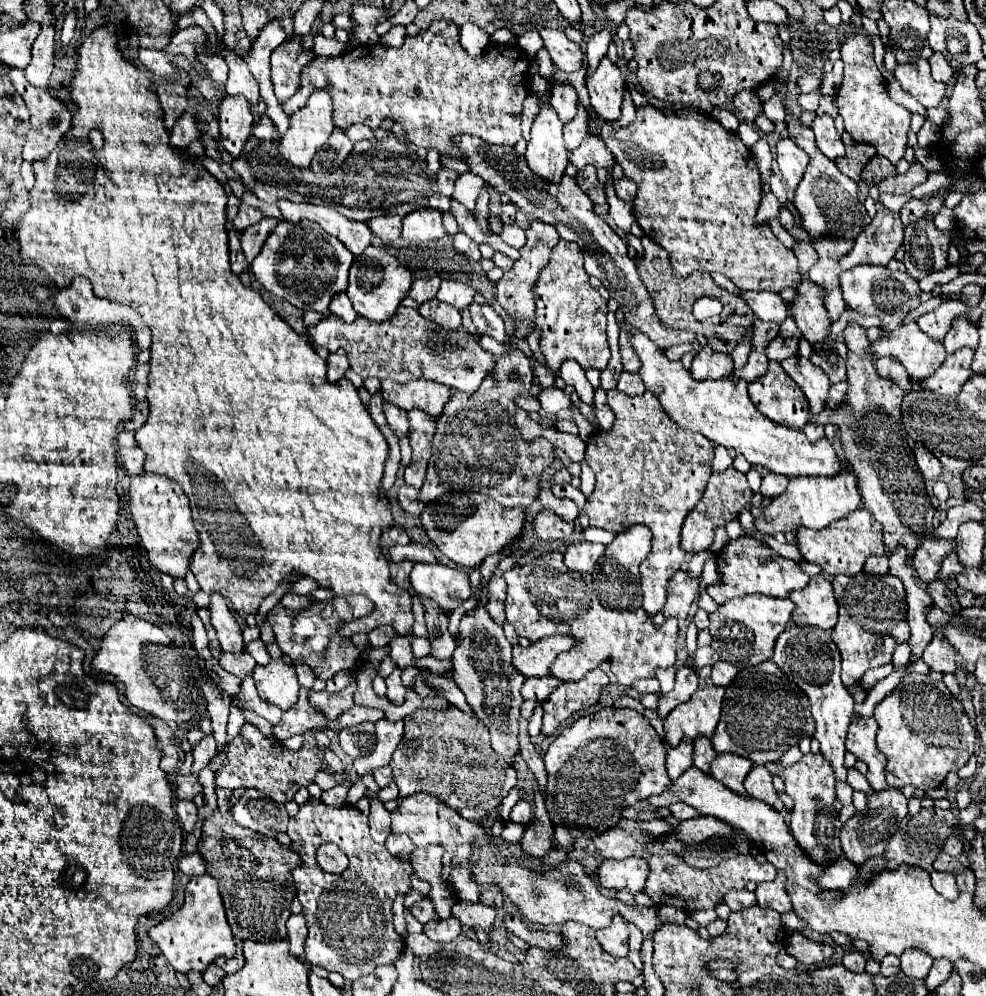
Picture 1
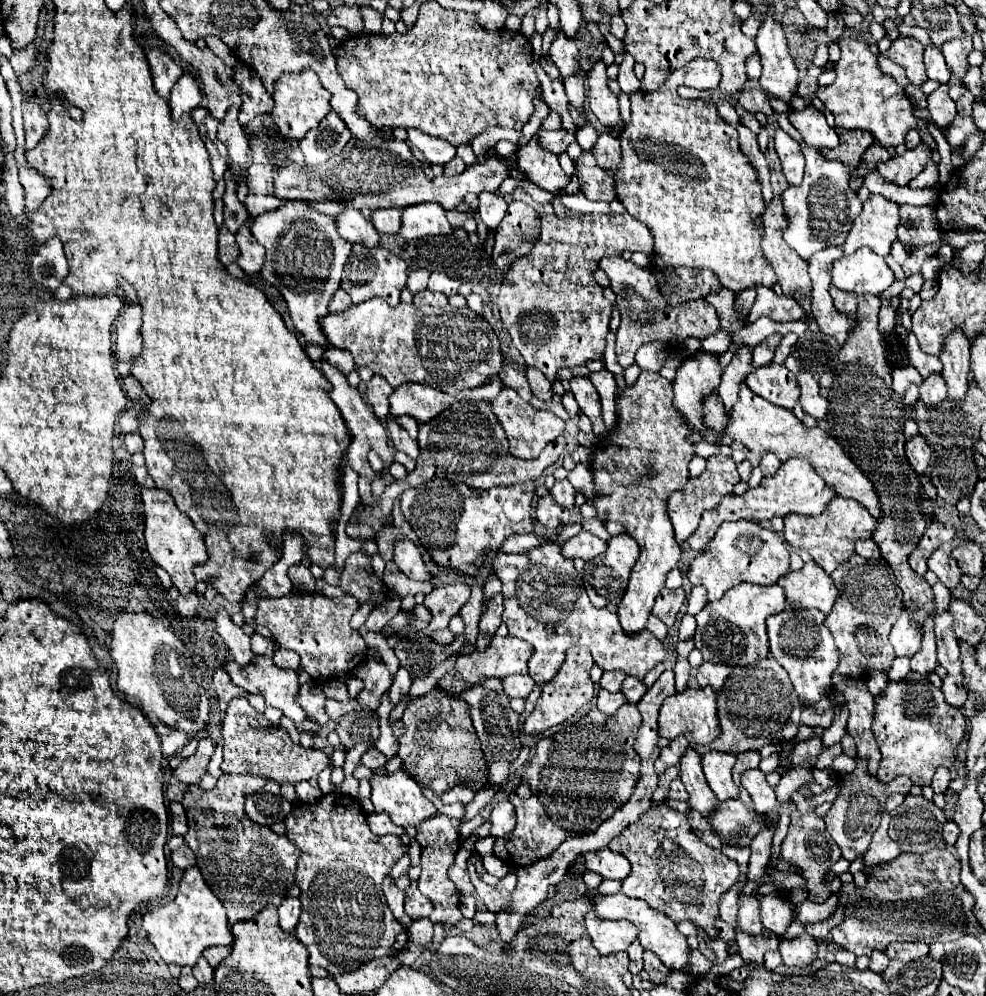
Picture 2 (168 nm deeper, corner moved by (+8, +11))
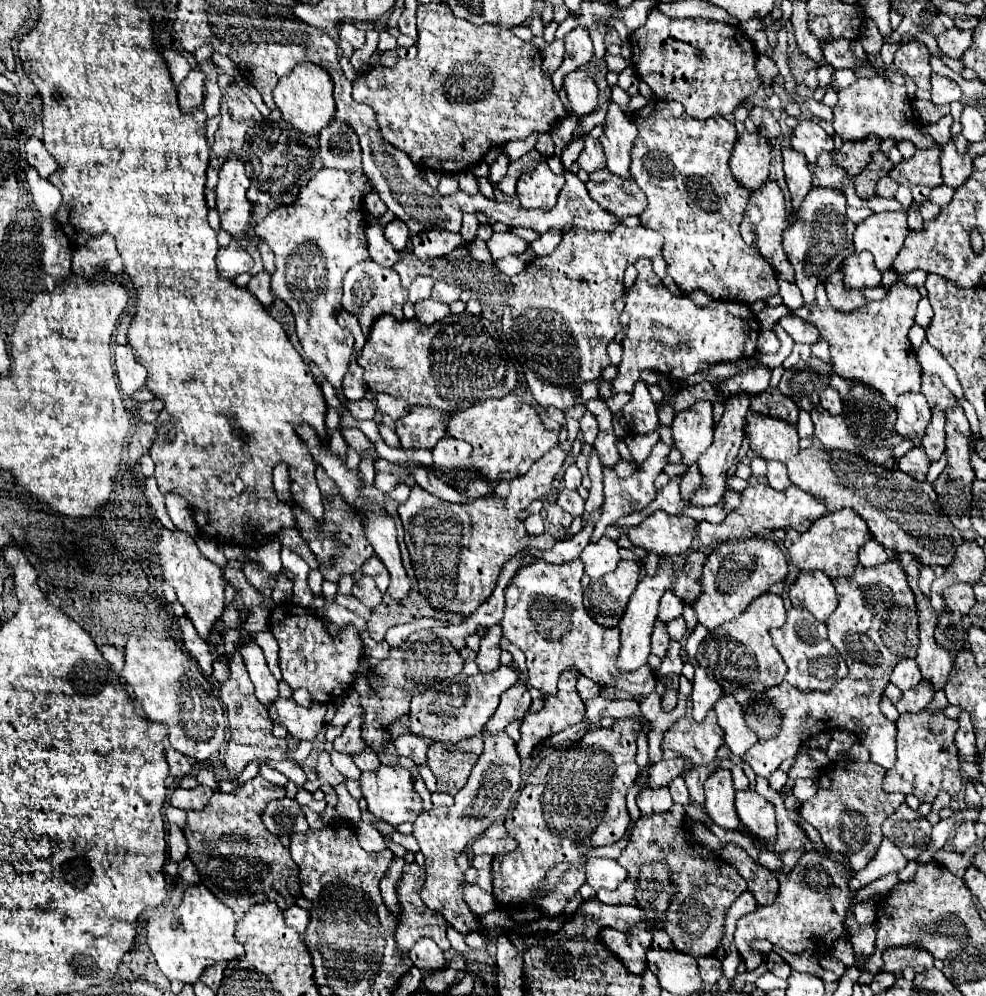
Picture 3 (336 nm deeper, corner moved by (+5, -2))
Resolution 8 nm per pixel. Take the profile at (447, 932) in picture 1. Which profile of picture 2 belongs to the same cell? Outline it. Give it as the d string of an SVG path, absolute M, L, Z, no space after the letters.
M417 919L409 927L409 941L427 949L433 939L433 923L429 919Z

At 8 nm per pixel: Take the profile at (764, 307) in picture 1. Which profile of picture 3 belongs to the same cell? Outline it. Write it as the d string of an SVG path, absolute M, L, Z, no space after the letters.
M786 314L778 320L778 324L786 330L786 334L794 340L794 342L804 342L804 344L812 344L816 342L818 336L818 328L806 320L802 320L796 314Z

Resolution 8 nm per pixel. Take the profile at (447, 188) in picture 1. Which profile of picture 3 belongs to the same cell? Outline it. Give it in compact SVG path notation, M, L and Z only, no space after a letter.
M462 170L460 176L460 190L466 192L466 194L476 194L478 192L478 182L476 182L476 176L472 174L472 170Z

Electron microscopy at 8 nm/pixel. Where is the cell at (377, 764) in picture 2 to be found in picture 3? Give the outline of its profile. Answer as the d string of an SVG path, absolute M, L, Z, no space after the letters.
M366 748L362 754L354 756L354 762L358 764L360 770L368 770L368 772L376 772L382 766L382 760L378 758L376 752L372 752L370 748Z

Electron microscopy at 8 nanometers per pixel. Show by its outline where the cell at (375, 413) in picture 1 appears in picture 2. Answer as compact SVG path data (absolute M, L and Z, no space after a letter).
M373 375L373 379L367 383L367 399L379 419L385 419L389 415L389 395L391 393L393 393L393 387L381 375Z

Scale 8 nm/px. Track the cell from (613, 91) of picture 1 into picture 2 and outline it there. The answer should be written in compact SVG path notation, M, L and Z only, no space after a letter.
M599 61L589 71L589 107L601 125L605 125L607 129L619 129L619 135L621 135L623 123L621 123L619 103L617 103L617 97L607 87L609 79L605 69L607 69L605 63Z

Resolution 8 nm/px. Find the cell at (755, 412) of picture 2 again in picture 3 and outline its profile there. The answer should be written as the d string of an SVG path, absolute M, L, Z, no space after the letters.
M748 412L744 434L750 442L750 450L764 460L782 462L796 486L826 500L828 512L852 508L862 516L874 540L886 550L912 552L926 566L948 566L952 562L962 536L938 506L936 492L928 482L918 482L900 470L890 472L882 466L870 466L870 462L844 450L820 450L814 446L802 450L798 446L800 438L796 426L758 412Z

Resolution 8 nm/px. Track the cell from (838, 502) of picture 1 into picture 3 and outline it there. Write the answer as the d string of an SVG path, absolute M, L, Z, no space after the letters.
M752 484L742 492L742 502L738 508L734 508L724 522L711 524L703 521L697 524L697 535L705 547L710 547L712 542L726 542L726 540L736 540L739 538L752 538L764 532L772 532L778 528L794 528L798 532L804 532L814 520L822 518L826 514L826 504L804 492L802 488L790 484L784 492L778 492L770 488L768 484Z

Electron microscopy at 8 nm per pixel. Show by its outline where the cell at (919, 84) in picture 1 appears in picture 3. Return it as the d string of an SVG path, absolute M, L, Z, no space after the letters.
M918 40L904 42L896 56L894 56L894 68L902 74L910 76L920 90L930 90L930 64L928 64L928 48Z

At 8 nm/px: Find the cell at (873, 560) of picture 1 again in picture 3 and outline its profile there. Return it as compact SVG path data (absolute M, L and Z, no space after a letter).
M870 540L858 550L858 560L862 566L880 566L880 564L886 564L890 556L884 546L880 546L876 540Z

